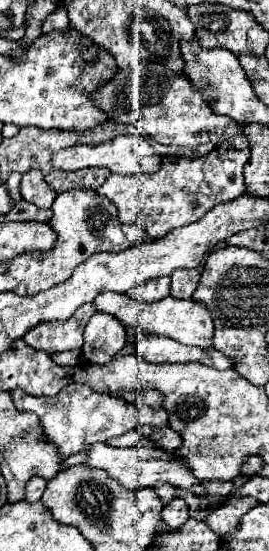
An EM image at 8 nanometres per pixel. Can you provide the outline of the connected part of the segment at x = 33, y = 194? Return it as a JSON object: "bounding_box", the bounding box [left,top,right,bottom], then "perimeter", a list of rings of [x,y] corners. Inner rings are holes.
{"bounding_box":[19,170,57,208],"perimeter":[[[29,170],[23,174],[21,186],[19,186],[21,198],[39,206],[39,208],[51,208],[57,192],[45,182],[41,170]]]}

